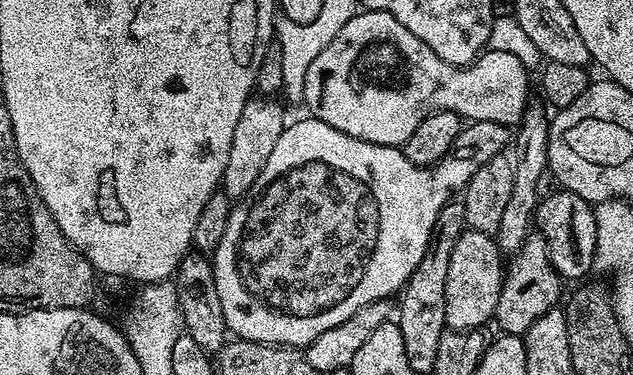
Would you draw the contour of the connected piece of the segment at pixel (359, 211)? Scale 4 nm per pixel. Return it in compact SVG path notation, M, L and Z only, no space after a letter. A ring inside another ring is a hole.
M305 118L297 124L289 123L284 129L282 138L274 145L274 151L270 158L266 158L266 166L262 166L262 174L258 174L258 182L249 190L248 195L237 199L231 205L226 230L222 230L222 238L218 242L215 251L210 254L212 273L214 274L214 286L218 290L218 302L222 302L222 314L226 318L226 326L233 337L254 342L307 342L316 337L316 333L325 332L350 318L354 310L358 310L367 304L373 304L379 300L388 300L407 284L408 279L422 262L422 258L428 249L428 243L432 240L432 231L436 225L438 214L444 204L453 199L452 191L462 190L474 178L477 167L484 163L489 156L501 155L500 132L502 125L498 122L482 122L473 120L467 125L466 130L461 131L458 146L453 148L449 155L440 159L431 168L419 168L406 158L399 147L391 144L371 144L365 140L359 140L353 136L342 134L326 122Z

